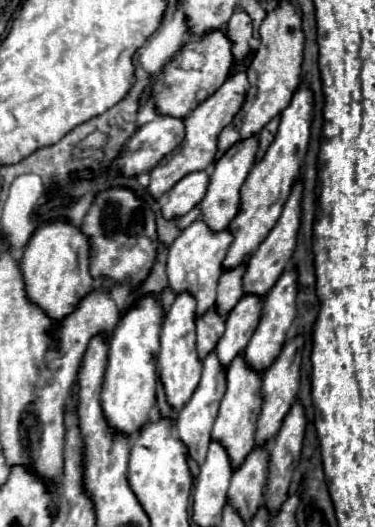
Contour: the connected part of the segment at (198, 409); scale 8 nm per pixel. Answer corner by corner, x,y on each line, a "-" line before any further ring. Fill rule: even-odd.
212,350
206,358
204,358
204,368
202,368
202,378
200,384
196,388
196,392
192,394
192,398
188,400
188,404
178,412
178,420
176,420
176,430
178,436
182,438
182,442
188,446
188,454
190,458
194,458
198,464
204,462
206,458
206,450
210,444
210,434
212,434
212,424
216,420
218,414
218,406
222,402
222,396
226,392
226,368
220,364
216,350

